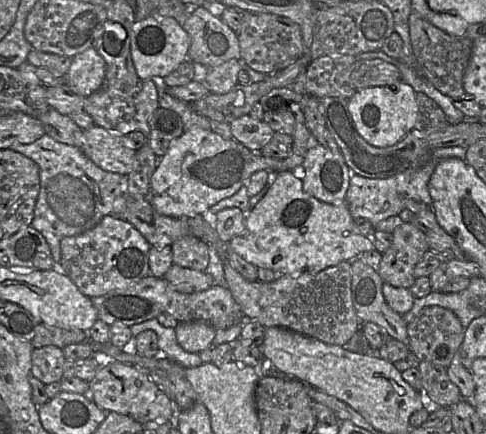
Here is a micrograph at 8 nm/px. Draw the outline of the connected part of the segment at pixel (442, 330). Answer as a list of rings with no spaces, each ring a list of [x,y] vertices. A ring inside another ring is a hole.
[[[427,306],[407,324],[407,334],[410,353],[418,361],[431,362],[447,369],[462,344],[465,328],[451,310],[440,306]]]

